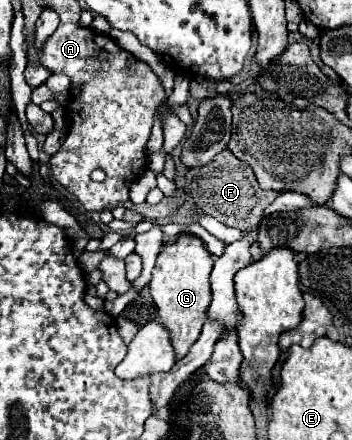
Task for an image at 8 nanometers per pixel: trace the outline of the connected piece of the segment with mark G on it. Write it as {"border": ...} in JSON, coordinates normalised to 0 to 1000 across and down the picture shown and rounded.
{"border":[[[514,530],[497,552],[463,552],[446,598],[435,607],[435,634],[423,643],[429,675],[446,693],[452,730],[486,757],[503,816],[514,816],[560,775],[571,743],[582,734],[582,707],[599,689],[599,607],[605,580],[588,570],[588,557],[543,530]]]}

